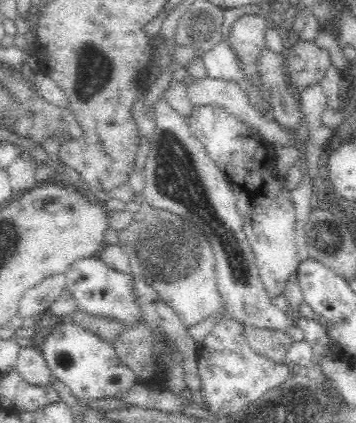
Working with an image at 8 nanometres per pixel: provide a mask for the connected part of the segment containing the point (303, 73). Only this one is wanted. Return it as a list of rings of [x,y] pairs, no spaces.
[[[298,40],[283,52],[289,84],[296,93],[308,85],[320,83],[331,66],[328,51],[320,49],[314,40]]]

